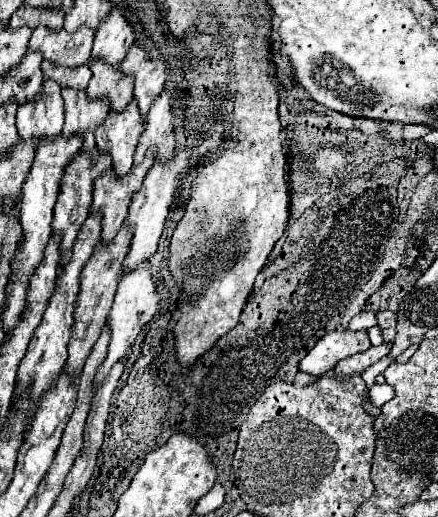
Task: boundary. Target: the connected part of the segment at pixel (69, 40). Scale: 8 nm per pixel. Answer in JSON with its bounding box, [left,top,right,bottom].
[28,26,94,68]

